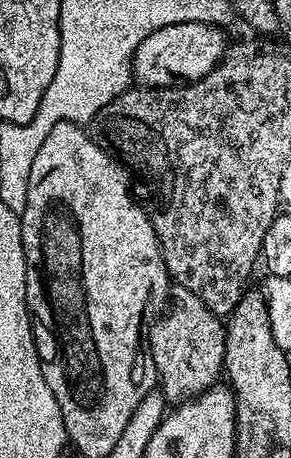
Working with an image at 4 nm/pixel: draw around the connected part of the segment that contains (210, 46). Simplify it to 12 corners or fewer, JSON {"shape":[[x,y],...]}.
{"shape":[[179,22],[147,34],[133,80],[179,88],[225,56],[212,24]]}

